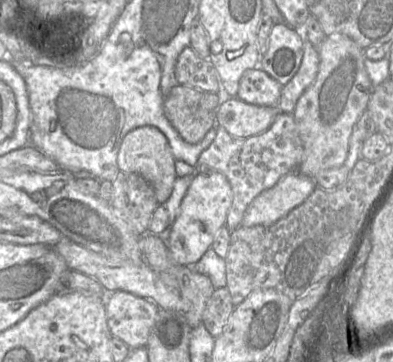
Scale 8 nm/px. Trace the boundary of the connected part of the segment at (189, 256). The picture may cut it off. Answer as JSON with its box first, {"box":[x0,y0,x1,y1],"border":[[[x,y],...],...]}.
{"box":[167,171,233,266],"border":[[[218,171],[196,172],[181,202],[178,216],[169,227],[167,246],[178,265],[193,266],[212,246],[218,231],[226,225],[233,191],[227,177]]]}

